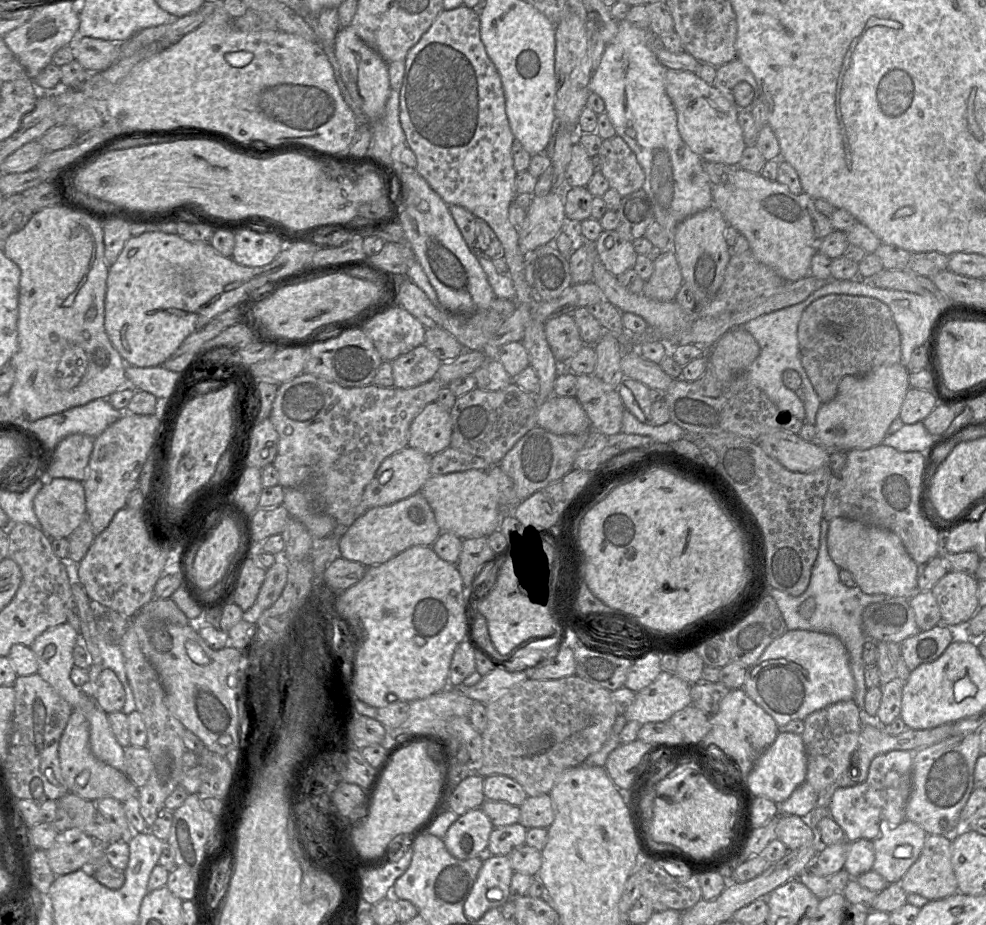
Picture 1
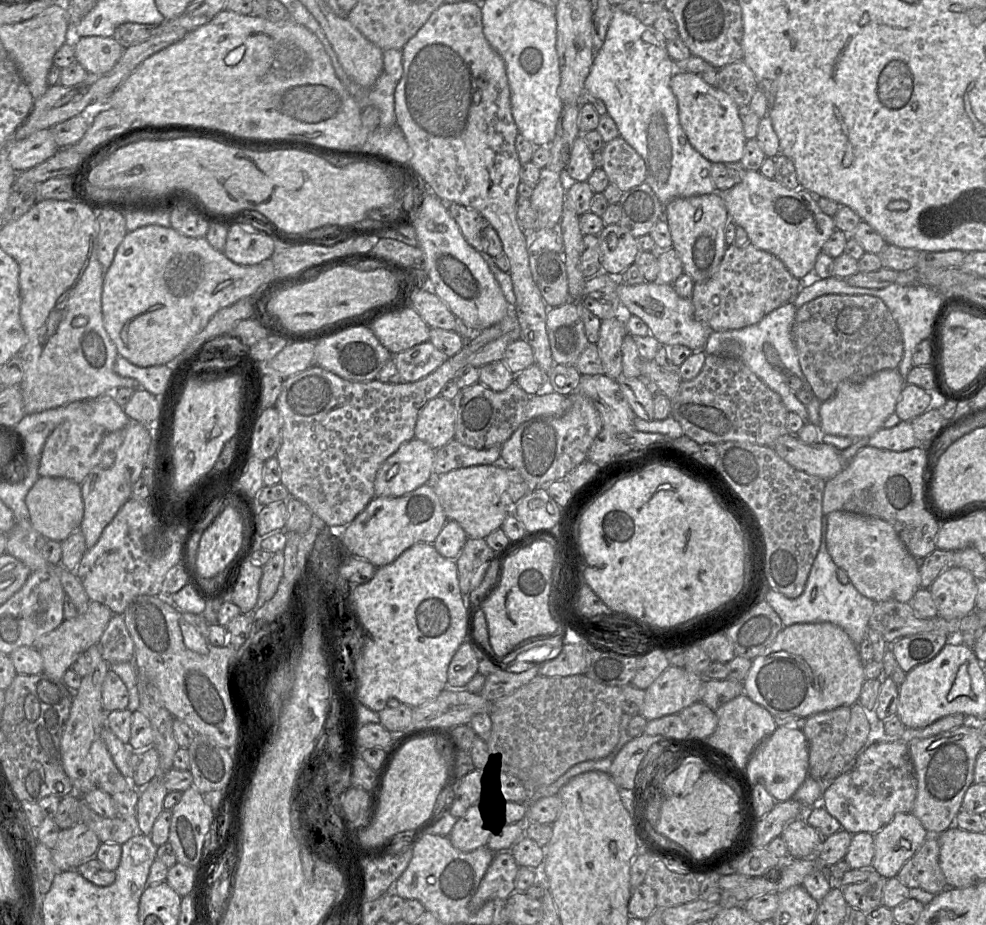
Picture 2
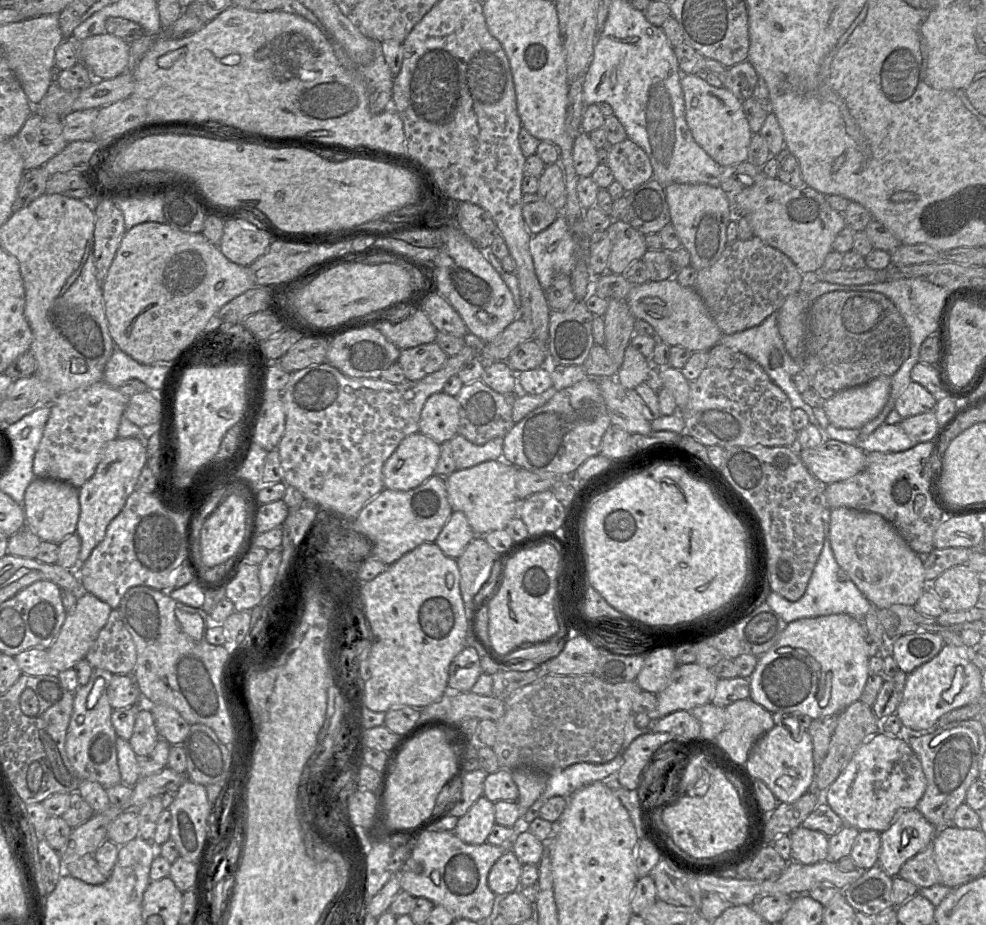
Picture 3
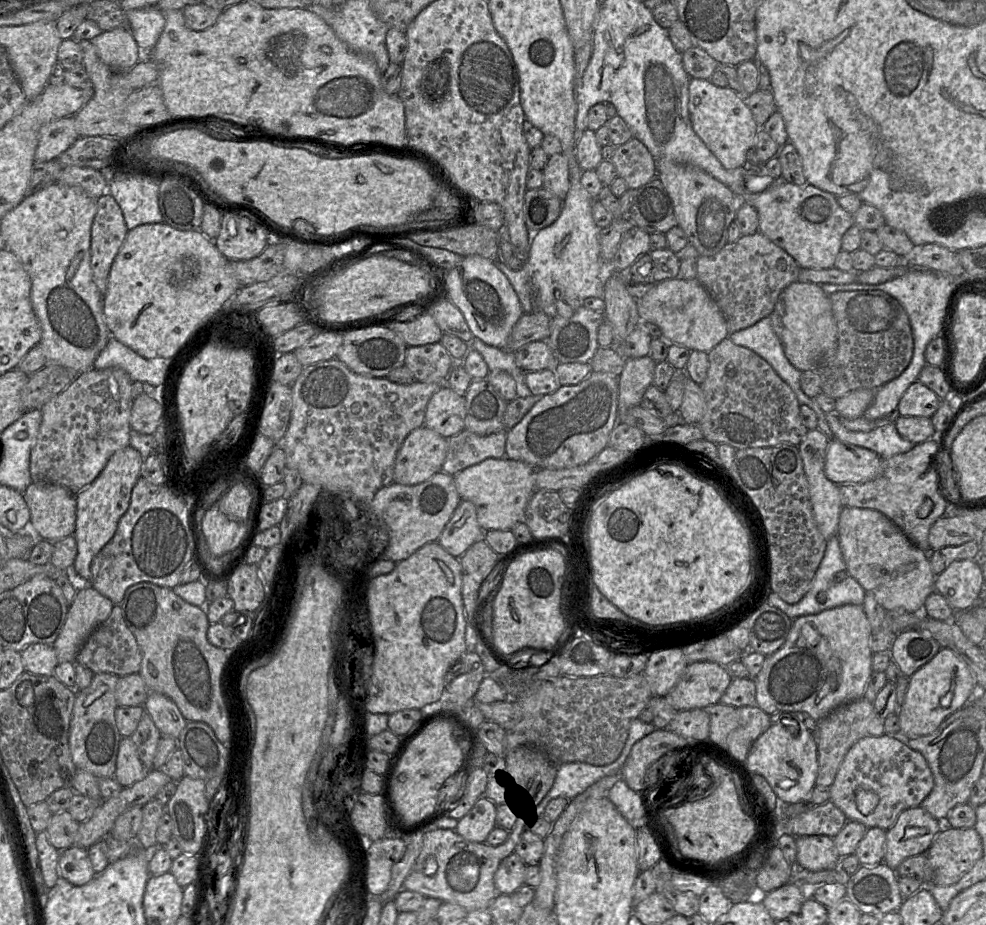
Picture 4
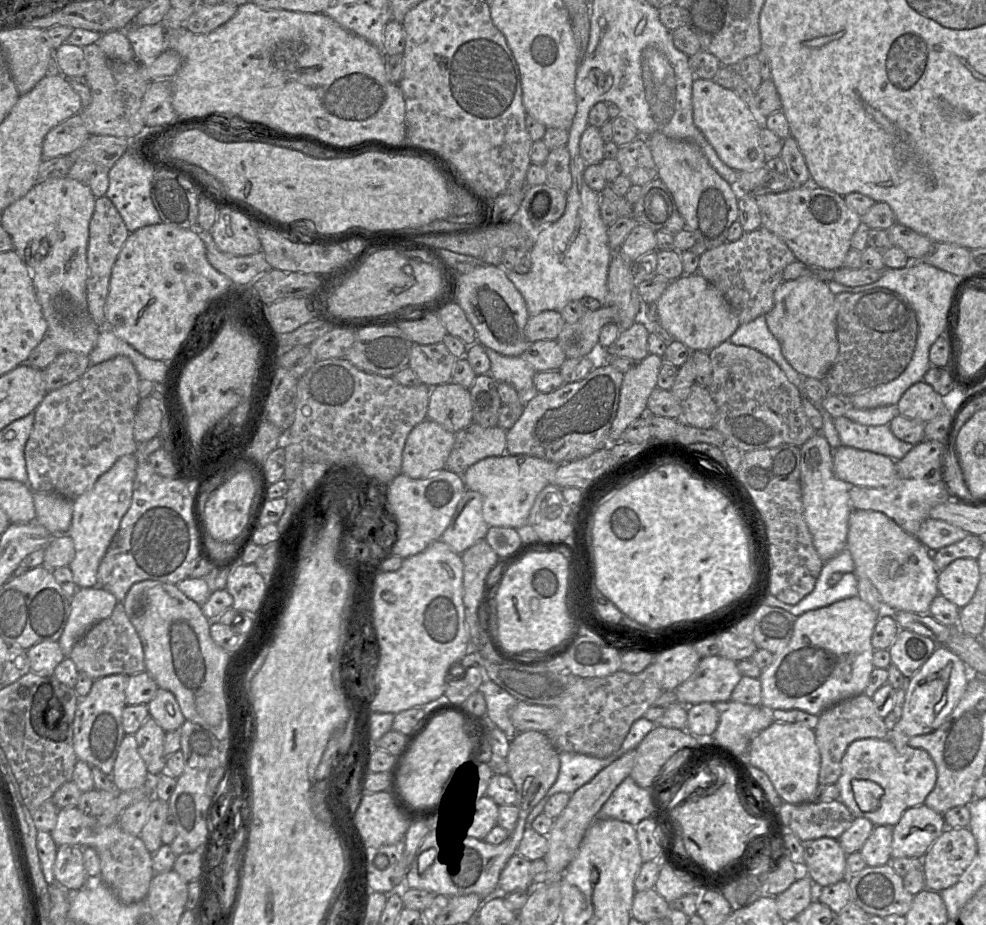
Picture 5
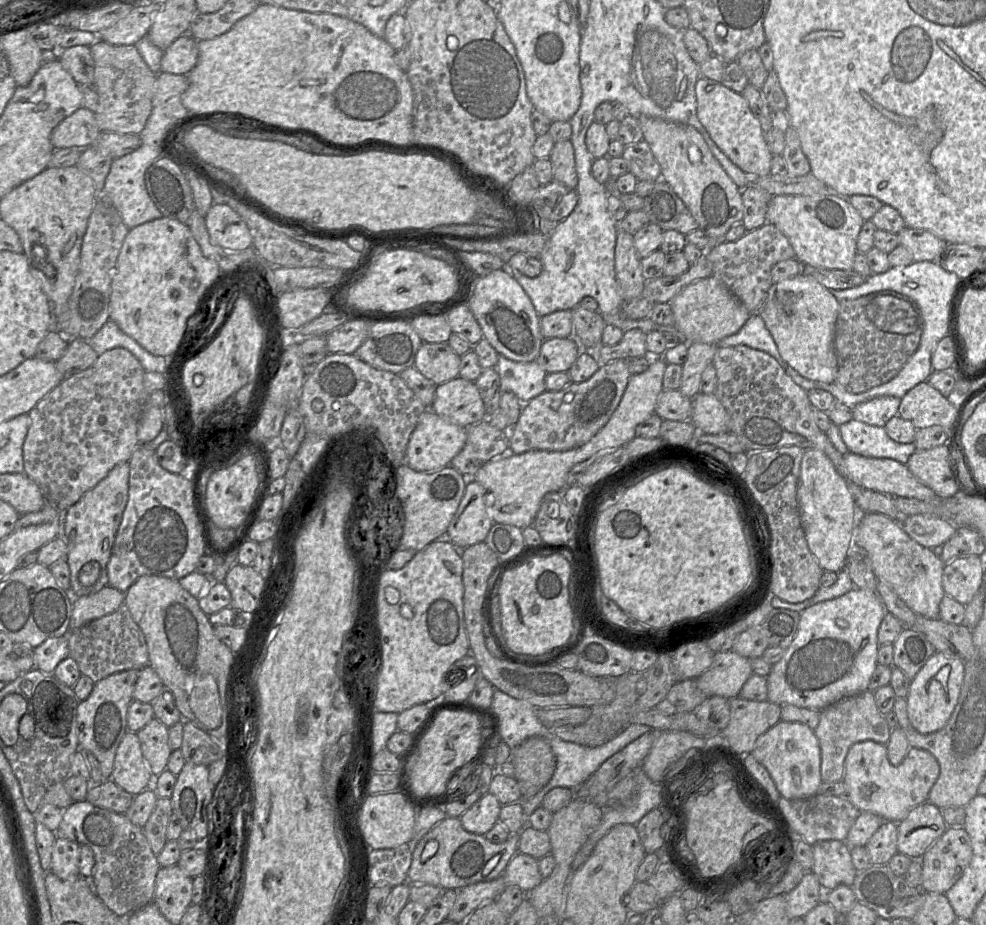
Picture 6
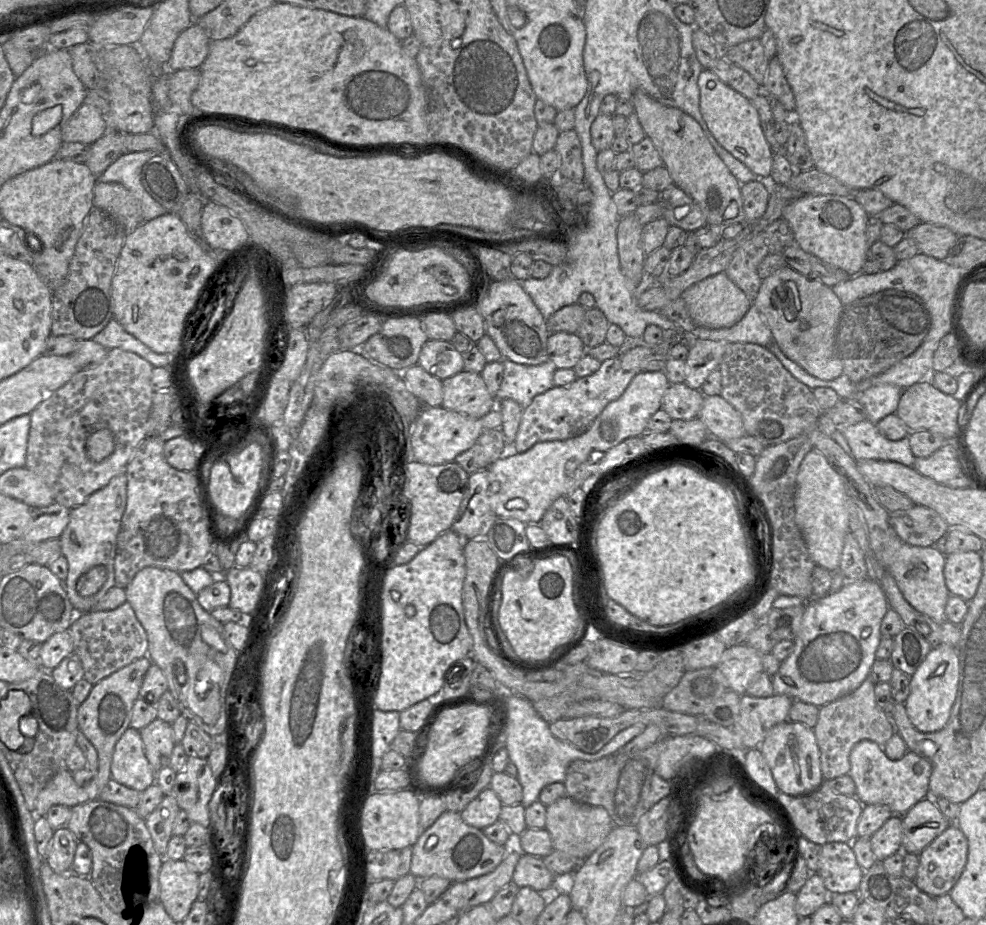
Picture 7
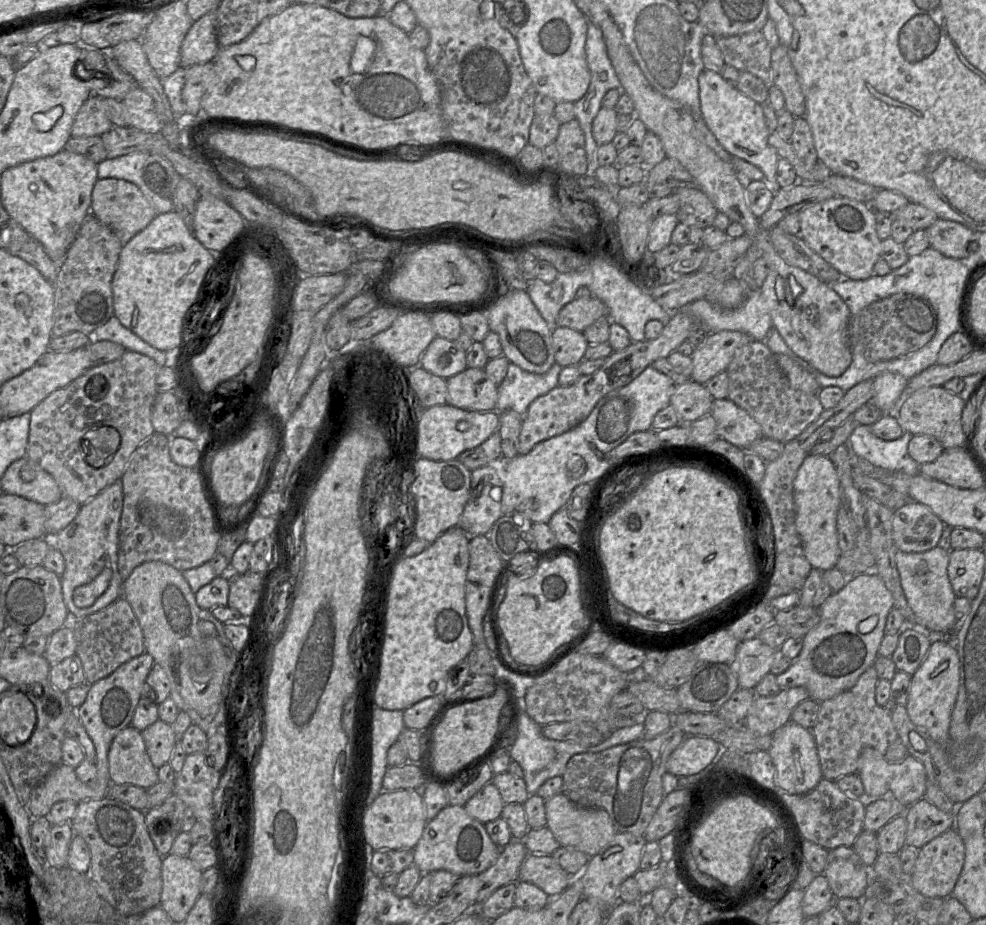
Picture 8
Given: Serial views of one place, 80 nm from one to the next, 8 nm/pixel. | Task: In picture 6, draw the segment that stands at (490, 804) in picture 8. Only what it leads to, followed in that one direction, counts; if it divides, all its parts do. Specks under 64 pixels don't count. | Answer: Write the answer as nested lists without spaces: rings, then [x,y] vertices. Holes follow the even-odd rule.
[[[487,792],[459,818],[465,830],[485,835],[499,821],[501,803]]]

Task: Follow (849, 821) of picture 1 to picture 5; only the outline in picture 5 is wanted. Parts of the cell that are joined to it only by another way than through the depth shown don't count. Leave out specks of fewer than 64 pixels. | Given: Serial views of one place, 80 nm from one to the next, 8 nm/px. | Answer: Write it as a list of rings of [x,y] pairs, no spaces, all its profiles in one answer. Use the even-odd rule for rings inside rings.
[[[866,738],[856,740],[847,747],[841,760],[841,774],[835,784],[839,788],[838,799],[854,818],[867,818],[875,826],[894,827],[907,809],[924,804],[936,784],[936,779],[935,763],[925,750],[908,745],[897,750],[889,738]],[[859,780],[873,781],[884,791],[879,807],[872,812],[863,812],[856,803],[853,782]]]

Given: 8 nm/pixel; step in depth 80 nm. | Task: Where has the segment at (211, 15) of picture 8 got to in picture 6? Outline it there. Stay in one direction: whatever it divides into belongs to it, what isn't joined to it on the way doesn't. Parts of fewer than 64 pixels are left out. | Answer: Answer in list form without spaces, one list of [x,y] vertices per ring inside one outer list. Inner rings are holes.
[[[190,34],[177,38],[163,53],[160,71],[165,73],[188,75],[198,59],[198,46]]]

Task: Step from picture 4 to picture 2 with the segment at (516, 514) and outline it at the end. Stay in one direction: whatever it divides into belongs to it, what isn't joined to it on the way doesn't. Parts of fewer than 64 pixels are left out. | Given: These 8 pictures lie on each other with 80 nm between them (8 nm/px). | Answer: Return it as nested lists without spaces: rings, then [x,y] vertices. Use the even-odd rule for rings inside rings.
[[[498,463],[459,468],[434,476],[429,482],[447,520],[458,522],[468,538],[485,539],[490,533],[500,529],[505,518],[512,513],[505,467],[508,466]]]

